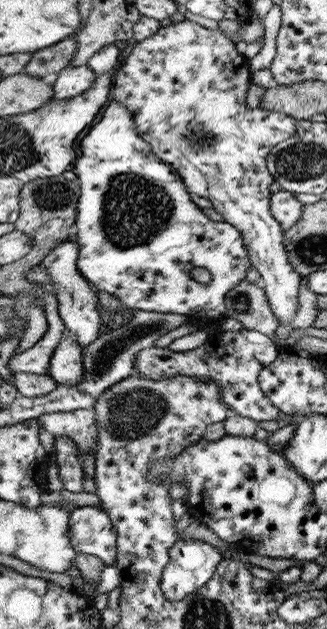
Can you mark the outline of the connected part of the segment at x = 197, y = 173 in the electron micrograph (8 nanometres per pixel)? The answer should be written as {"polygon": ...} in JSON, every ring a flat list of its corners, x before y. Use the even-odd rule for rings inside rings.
{"polygon":[[185,20,174,22,170,24,170,26,161,27,156,34,134,46,132,53,130,53,130,56,128,56,128,59,126,59,120,69,117,70,113,78,110,101,124,104,124,106,130,110,130,114,133,114,137,122,139,134,146,142,149,142,153,153,158,158,168,163,183,178,183,182,188,190,194,191,194,194,202,196,202,198,206,198,206,200,210,200,213,204,213,208,223,216,227,223,238,227,238,230,241,231,245,237,245,244,249,250,251,268,256,268,258,274,261,274,260,283,264,287,265,293,268,295,268,301,272,304,273,313,276,315,277,321,282,325,291,322,296,312,299,310,298,286,300,286,301,275,294,271,288,261,285,250,285,230,281,227,281,223,273,217,270,184,272,184,275,179,268,169,268,156,276,145,285,141,287,138,293,137,294,134,297,133,298,120,289,115,266,111,259,107,254,110,246,108,246,90,248,90,248,86,250,86,250,64,248,64,247,56,242,56,242,58,238,56,236,44,230,42,224,34,220,34,218,29,208,30,208,28,202,28,202,26,196,24,196,22]]}

